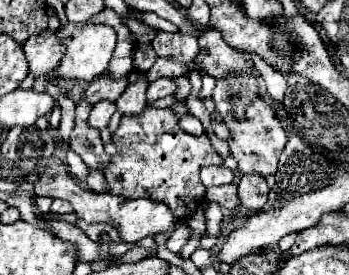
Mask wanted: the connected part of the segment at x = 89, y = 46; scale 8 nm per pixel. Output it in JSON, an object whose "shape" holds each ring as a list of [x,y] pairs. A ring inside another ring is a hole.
{"shape":[[[68,23],[60,27],[58,37],[68,47],[66,55],[58,65],[58,75],[62,79],[78,79],[78,81],[96,79],[106,71],[108,61],[116,47],[116,31],[110,25],[102,25],[102,23]]]}

